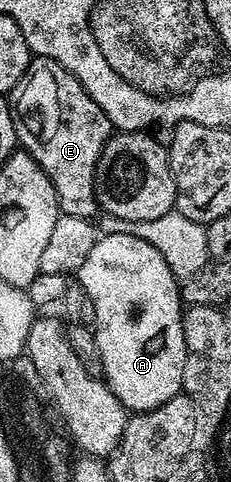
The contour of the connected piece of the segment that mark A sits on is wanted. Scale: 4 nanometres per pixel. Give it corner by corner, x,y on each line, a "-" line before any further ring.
107,234
96,237
93,248
89,256
85,256
85,264
77,271
77,282
81,287
82,293
91,301
91,306
95,309
95,326
93,333
96,348
99,352
100,362
103,365
102,377
105,379
108,388
117,396
117,400
128,412
142,412
152,410
161,404
165,404
183,389
183,373
185,372
185,360
187,359
187,349
185,348
185,332
183,331
183,316
185,306
179,303
179,286
180,283
175,277
175,273
165,264
161,252
152,242
147,241
146,237
135,234

